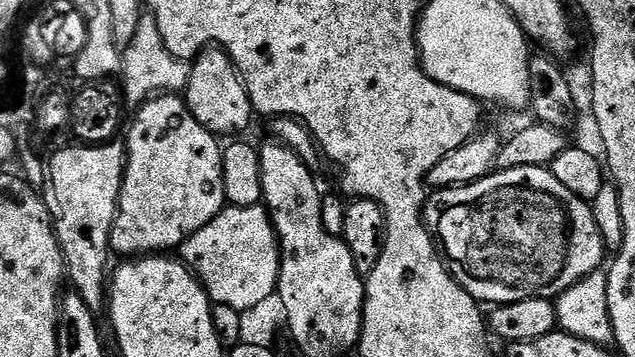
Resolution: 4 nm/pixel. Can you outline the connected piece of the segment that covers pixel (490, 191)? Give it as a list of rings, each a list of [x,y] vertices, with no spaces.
[[[548,166],[520,167],[519,169],[507,169],[506,171],[497,169],[485,179],[469,183],[465,187],[443,187],[434,190],[428,196],[423,208],[423,218],[425,226],[428,227],[430,235],[433,236],[440,254],[445,260],[446,267],[449,268],[449,274],[453,276],[453,280],[463,289],[467,289],[467,293],[471,293],[473,299],[485,305],[514,303],[531,297],[556,300],[557,296],[562,295],[567,289],[571,289],[571,285],[579,282],[584,275],[591,275],[598,270],[607,259],[605,243],[603,237],[600,236],[599,226],[595,223],[595,217],[592,216],[590,204],[586,200],[575,197],[575,193],[571,193],[571,189],[566,189],[553,176],[553,172]]]

